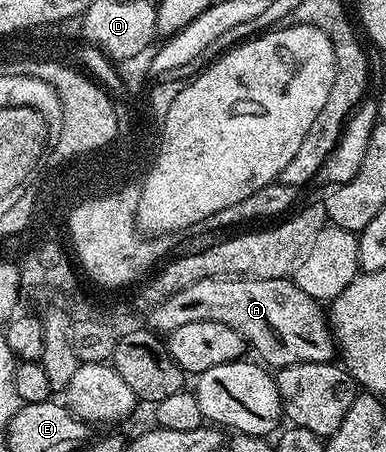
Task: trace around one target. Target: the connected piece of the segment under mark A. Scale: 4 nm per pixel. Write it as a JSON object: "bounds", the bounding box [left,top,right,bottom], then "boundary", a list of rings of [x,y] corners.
{"bounds":[146,277,338,371],"boundary":[[[288,277],[198,279],[198,283],[182,287],[182,291],[147,310],[146,317],[147,328],[160,335],[174,332],[182,327],[182,323],[226,323],[226,327],[242,335],[245,346],[251,352],[253,349],[257,353],[255,356],[265,366],[276,371],[298,363],[326,363],[332,361],[338,353],[325,306],[306,295],[306,291],[302,291],[302,287],[298,287],[295,280]]]}

